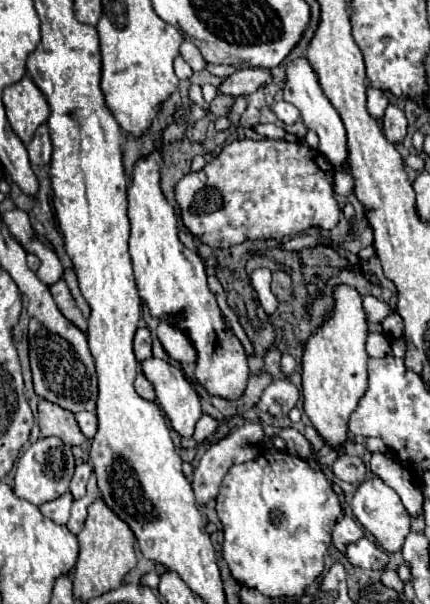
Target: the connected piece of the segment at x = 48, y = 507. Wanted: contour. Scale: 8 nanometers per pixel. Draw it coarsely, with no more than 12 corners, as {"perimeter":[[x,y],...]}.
{"perimeter":[[67,492],[39,506],[57,524],[69,520],[73,496]]}

